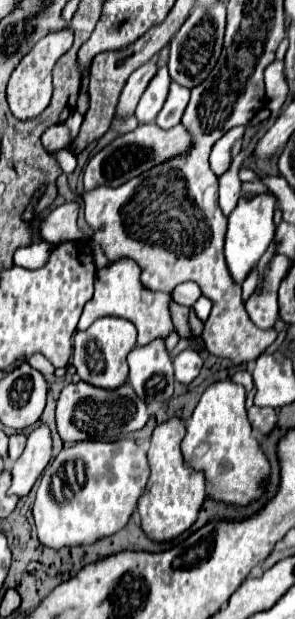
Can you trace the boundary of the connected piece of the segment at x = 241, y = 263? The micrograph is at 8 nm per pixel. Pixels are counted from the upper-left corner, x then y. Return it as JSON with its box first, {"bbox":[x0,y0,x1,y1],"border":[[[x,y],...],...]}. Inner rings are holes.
{"bbox":[224,194,276,284],"border":[[[260,194],[252,200],[240,198],[238,206],[228,218],[228,232],[226,232],[226,244],[224,244],[224,258],[228,272],[236,284],[242,284],[250,270],[258,264],[260,256],[268,248],[270,240],[274,238],[274,206],[276,198],[272,194]]]}

